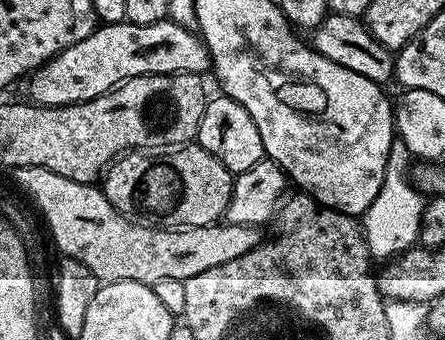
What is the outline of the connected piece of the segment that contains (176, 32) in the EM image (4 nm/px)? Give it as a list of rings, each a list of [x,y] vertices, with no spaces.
[[[169,20],[156,24],[136,24],[135,22],[117,22],[116,24],[99,25],[80,44],[72,44],[64,48],[55,58],[50,58],[29,75],[25,83],[30,93],[29,101],[36,106],[71,106],[88,100],[96,100],[104,92],[114,89],[122,82],[132,80],[136,76],[152,76],[153,74],[196,74],[205,75],[212,63],[206,43],[189,27],[181,26]]]

